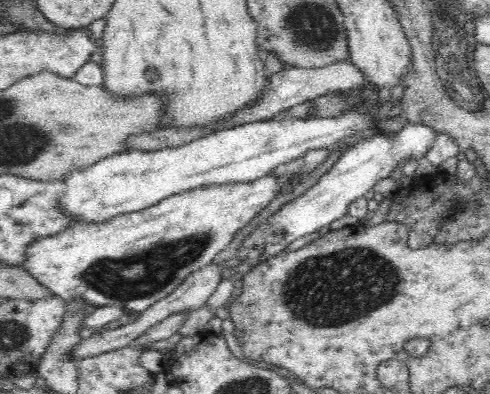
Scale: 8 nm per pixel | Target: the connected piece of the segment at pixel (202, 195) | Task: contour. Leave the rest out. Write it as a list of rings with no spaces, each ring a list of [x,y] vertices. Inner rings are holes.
[[[268,175],[251,183],[196,188],[142,210],[112,216],[102,224],[75,223],[65,231],[35,238],[25,252],[23,269],[66,302],[120,306],[128,313],[141,313],[178,288],[192,272],[213,262],[234,234],[290,181]]]

